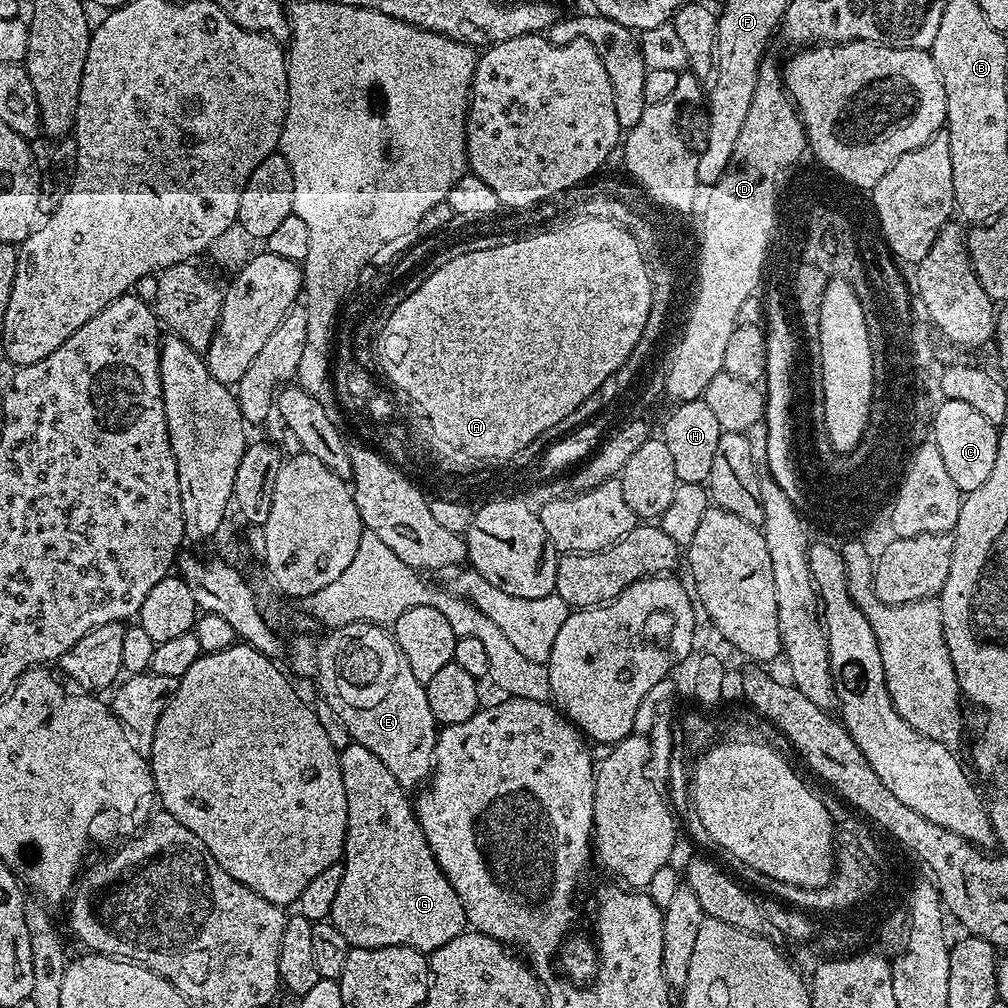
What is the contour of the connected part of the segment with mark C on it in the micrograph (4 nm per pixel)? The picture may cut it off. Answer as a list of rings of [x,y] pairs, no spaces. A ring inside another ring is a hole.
[[[941,399],[935,405],[934,415],[931,417],[930,436],[938,446],[942,454],[942,462],[946,462],[946,470],[950,478],[954,478],[954,486],[960,488],[961,493],[967,494],[978,490],[986,478],[990,478],[990,470],[994,470],[994,458],[998,458],[998,438],[1000,433],[997,425],[990,423],[978,411],[974,410],[969,403],[958,402],[957,400]]]

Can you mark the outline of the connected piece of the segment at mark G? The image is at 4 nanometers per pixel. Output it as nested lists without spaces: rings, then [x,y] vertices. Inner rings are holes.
[[[348,742],[345,748],[339,749],[339,754],[342,786],[346,786],[348,825],[342,857],[342,886],[338,886],[338,895],[334,898],[331,924],[353,948],[406,946],[430,954],[438,950],[438,946],[446,946],[450,938],[458,938],[458,934],[466,931],[468,919],[458,894],[454,894],[454,886],[450,886],[426,842],[426,834],[422,834],[409,793],[400,785],[398,778],[382,766],[382,761],[366,750],[366,746]]]

